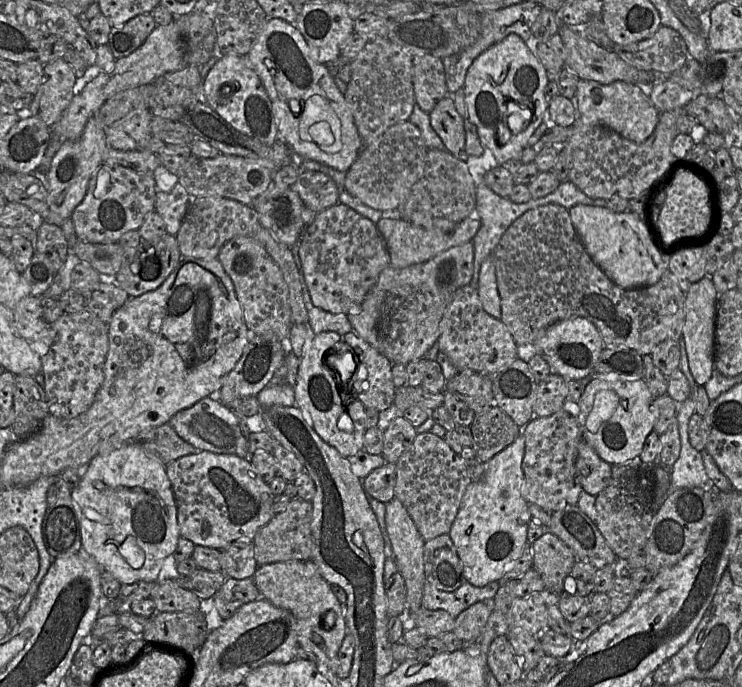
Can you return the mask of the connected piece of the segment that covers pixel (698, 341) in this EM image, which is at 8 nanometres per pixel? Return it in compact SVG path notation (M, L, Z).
M704 276L692 284L685 294L682 337L685 341L689 369L695 382L701 386L710 379L714 370L714 333L718 296L711 276Z

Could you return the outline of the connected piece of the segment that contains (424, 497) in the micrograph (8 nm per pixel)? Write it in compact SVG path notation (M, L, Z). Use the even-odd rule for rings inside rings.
M430 432L417 434L396 462L395 497L407 510L425 542L449 534L471 482L460 454L455 453L443 438Z

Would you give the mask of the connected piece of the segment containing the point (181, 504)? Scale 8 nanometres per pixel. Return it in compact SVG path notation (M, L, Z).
M201 451L195 454L188 454L171 461L166 465L166 473L170 480L177 506L177 518L180 529L180 536L193 542L195 545L206 546L223 550L232 542L237 540L253 540L260 528L266 525L275 515L272 510L274 494L269 485L262 479L256 468L248 458L241 458L232 454L217 454L209 451Z

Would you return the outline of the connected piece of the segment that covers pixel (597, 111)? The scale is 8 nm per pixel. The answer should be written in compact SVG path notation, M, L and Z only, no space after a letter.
M577 81L573 101L577 103L578 117L583 123L602 125L635 143L645 141L653 133L660 114L652 105L654 102L646 100L636 86L626 81Z

